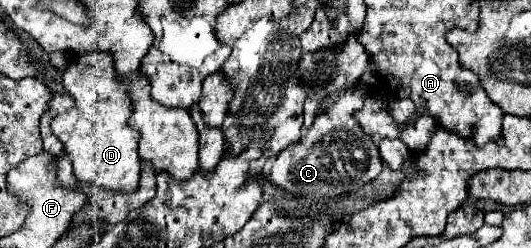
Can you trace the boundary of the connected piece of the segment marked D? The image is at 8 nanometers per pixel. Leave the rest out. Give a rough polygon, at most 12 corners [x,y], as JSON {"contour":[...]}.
{"contour":[[111,53],[63,73],[75,107],[53,119],[79,181],[139,185],[133,99]]}

